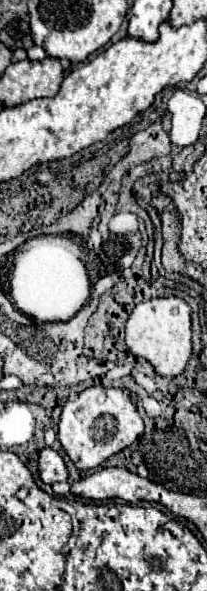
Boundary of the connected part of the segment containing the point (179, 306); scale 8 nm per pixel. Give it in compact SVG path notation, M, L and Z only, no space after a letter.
M175 295L137 303L125 325L125 341L131 353L145 357L159 375L177 377L191 357L191 307Z

